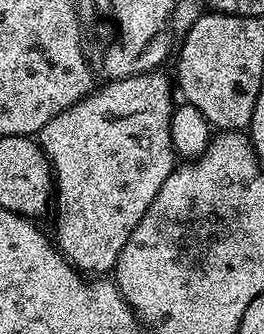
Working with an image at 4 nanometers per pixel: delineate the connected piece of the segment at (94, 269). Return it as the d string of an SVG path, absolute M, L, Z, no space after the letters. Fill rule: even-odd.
M164 71L139 73L126 79L109 80L108 85L93 88L74 107L66 107L38 134L41 151L48 157L54 178L54 244L73 267L85 275L108 275L115 270L118 255L126 239L138 227L142 215L154 203L154 195L178 164L171 141L171 117L174 110L174 85Z

